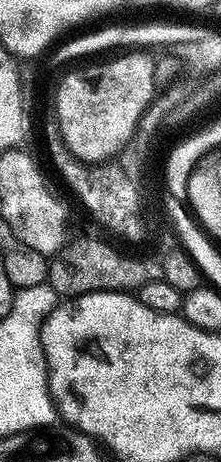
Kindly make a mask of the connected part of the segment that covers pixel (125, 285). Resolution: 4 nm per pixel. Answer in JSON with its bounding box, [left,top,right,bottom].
[47,238,163,300]

